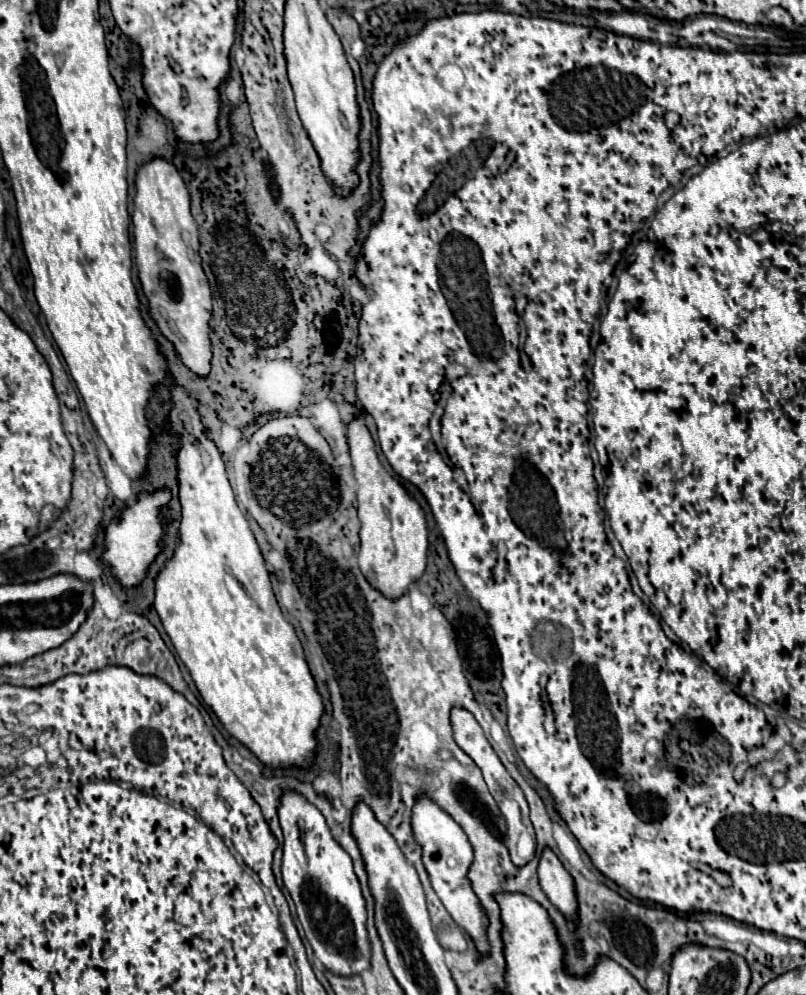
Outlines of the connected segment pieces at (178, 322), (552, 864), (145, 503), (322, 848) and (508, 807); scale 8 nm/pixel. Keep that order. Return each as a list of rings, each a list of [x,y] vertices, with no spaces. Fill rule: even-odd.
[[[156,156],[138,168],[131,220],[138,276],[148,296],[152,318],[176,346],[180,360],[198,376],[208,376],[212,358],[208,338],[212,296],[200,268],[198,226],[190,214],[190,192],[178,168],[166,158]]]
[[[548,846],[542,850],[540,862],[538,862],[538,880],[544,894],[550,898],[554,906],[560,912],[564,912],[564,916],[576,918],[578,904],[576,904],[572,876]]]
[[[158,490],[154,494],[142,494],[134,506],[128,506],[122,510],[118,524],[110,524],[104,532],[106,552],[102,560],[112,568],[116,578],[122,586],[136,586],[150,566],[150,562],[160,552],[158,540],[162,536],[162,526],[158,520],[160,506],[164,506],[170,500],[170,494],[166,490]]]
[[[284,790],[280,794],[280,806],[278,806],[278,820],[280,820],[280,828],[282,828],[282,834],[284,834],[284,856],[282,856],[282,880],[284,880],[284,886],[288,888],[294,904],[296,904],[296,912],[298,912],[298,920],[306,932],[306,938],[316,954],[316,958],[334,974],[340,974],[340,976],[350,976],[350,974],[360,974],[364,970],[368,970],[368,960],[370,960],[370,948],[368,948],[368,932],[366,932],[366,904],[364,904],[364,898],[362,898],[362,892],[360,892],[360,884],[358,884],[358,878],[352,870],[352,860],[350,856],[340,848],[340,844],[336,844],[336,840],[332,840],[332,834],[330,834],[330,828],[326,826],[326,820],[322,816],[322,812],[310,804],[306,800],[304,794],[296,792],[296,790]]]
[[[452,708],[450,710],[450,724],[452,724],[452,732],[454,732],[454,740],[460,746],[460,750],[464,750],[474,764],[480,768],[482,778],[492,794],[492,798],[496,800],[504,820],[506,820],[506,846],[510,850],[510,858],[516,866],[524,866],[528,860],[532,860],[534,852],[536,852],[536,836],[534,836],[534,828],[530,824],[528,818],[528,804],[526,798],[522,794],[522,790],[518,788],[518,784],[512,780],[512,776],[506,772],[506,768],[502,766],[502,762],[498,760],[496,752],[492,750],[492,746],[488,744],[480,724],[476,722],[476,718],[466,710],[466,708]]]

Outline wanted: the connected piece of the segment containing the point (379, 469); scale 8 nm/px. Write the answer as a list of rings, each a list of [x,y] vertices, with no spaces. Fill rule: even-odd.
[[[356,416],[350,420],[348,430],[346,430],[346,438],[348,438],[348,446],[350,446],[350,458],[352,458],[352,468],[354,468],[354,478],[358,482],[358,518],[362,524],[360,530],[360,552],[358,552],[358,566],[362,570],[362,574],[366,576],[366,580],[378,588],[380,592],[384,592],[388,598],[398,598],[402,596],[410,582],[418,580],[426,568],[426,554],[428,554],[428,530],[426,530],[426,516],[424,510],[420,508],[418,500],[382,466],[378,454],[376,454],[376,446],[372,440],[370,430],[366,428],[366,422],[362,416]]]

